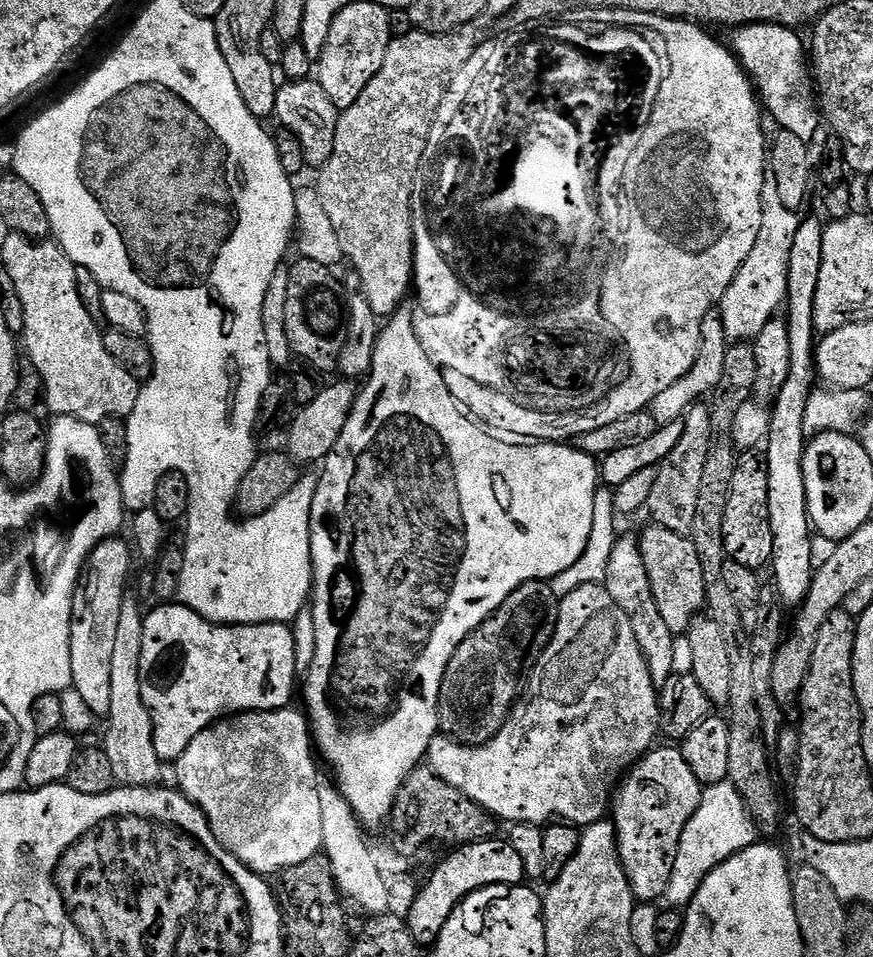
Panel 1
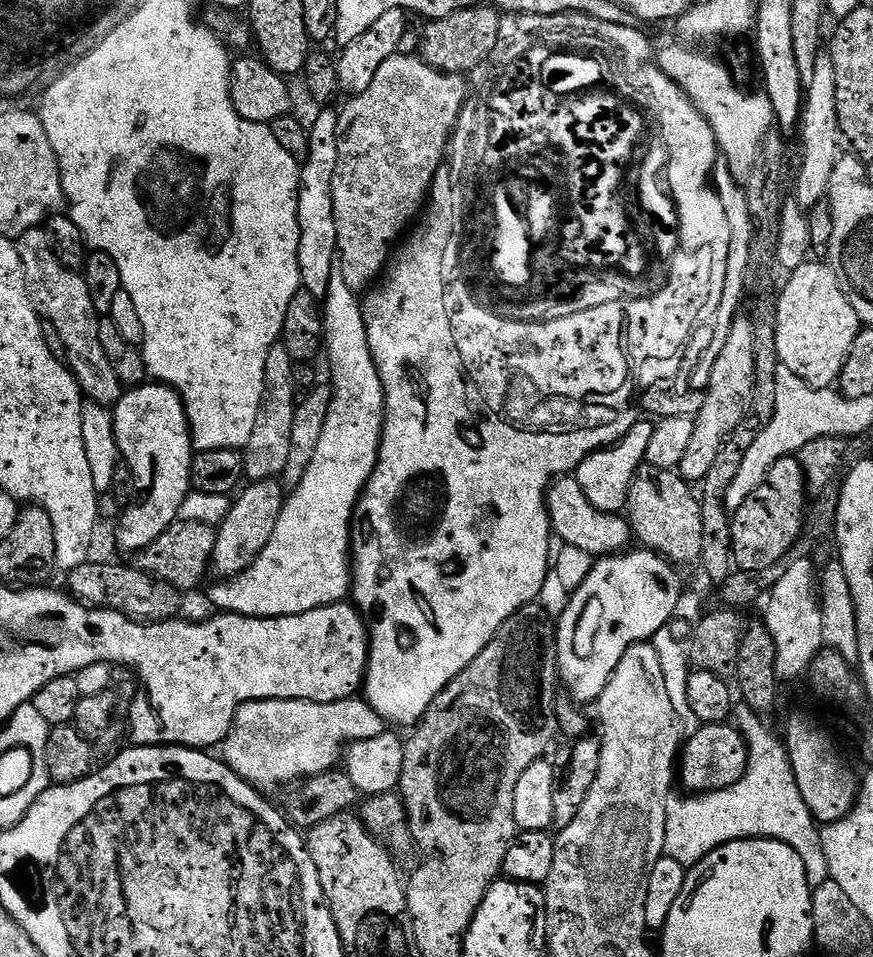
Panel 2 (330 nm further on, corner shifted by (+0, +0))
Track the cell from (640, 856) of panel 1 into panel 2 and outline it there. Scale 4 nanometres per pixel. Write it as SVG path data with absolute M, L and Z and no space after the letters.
M706 724L697 727L697 732L692 737L685 739L682 751L678 757L678 780L684 783L685 793L707 794L709 792L721 792L730 786L734 786L748 769L748 742L744 738L739 727L727 724Z

